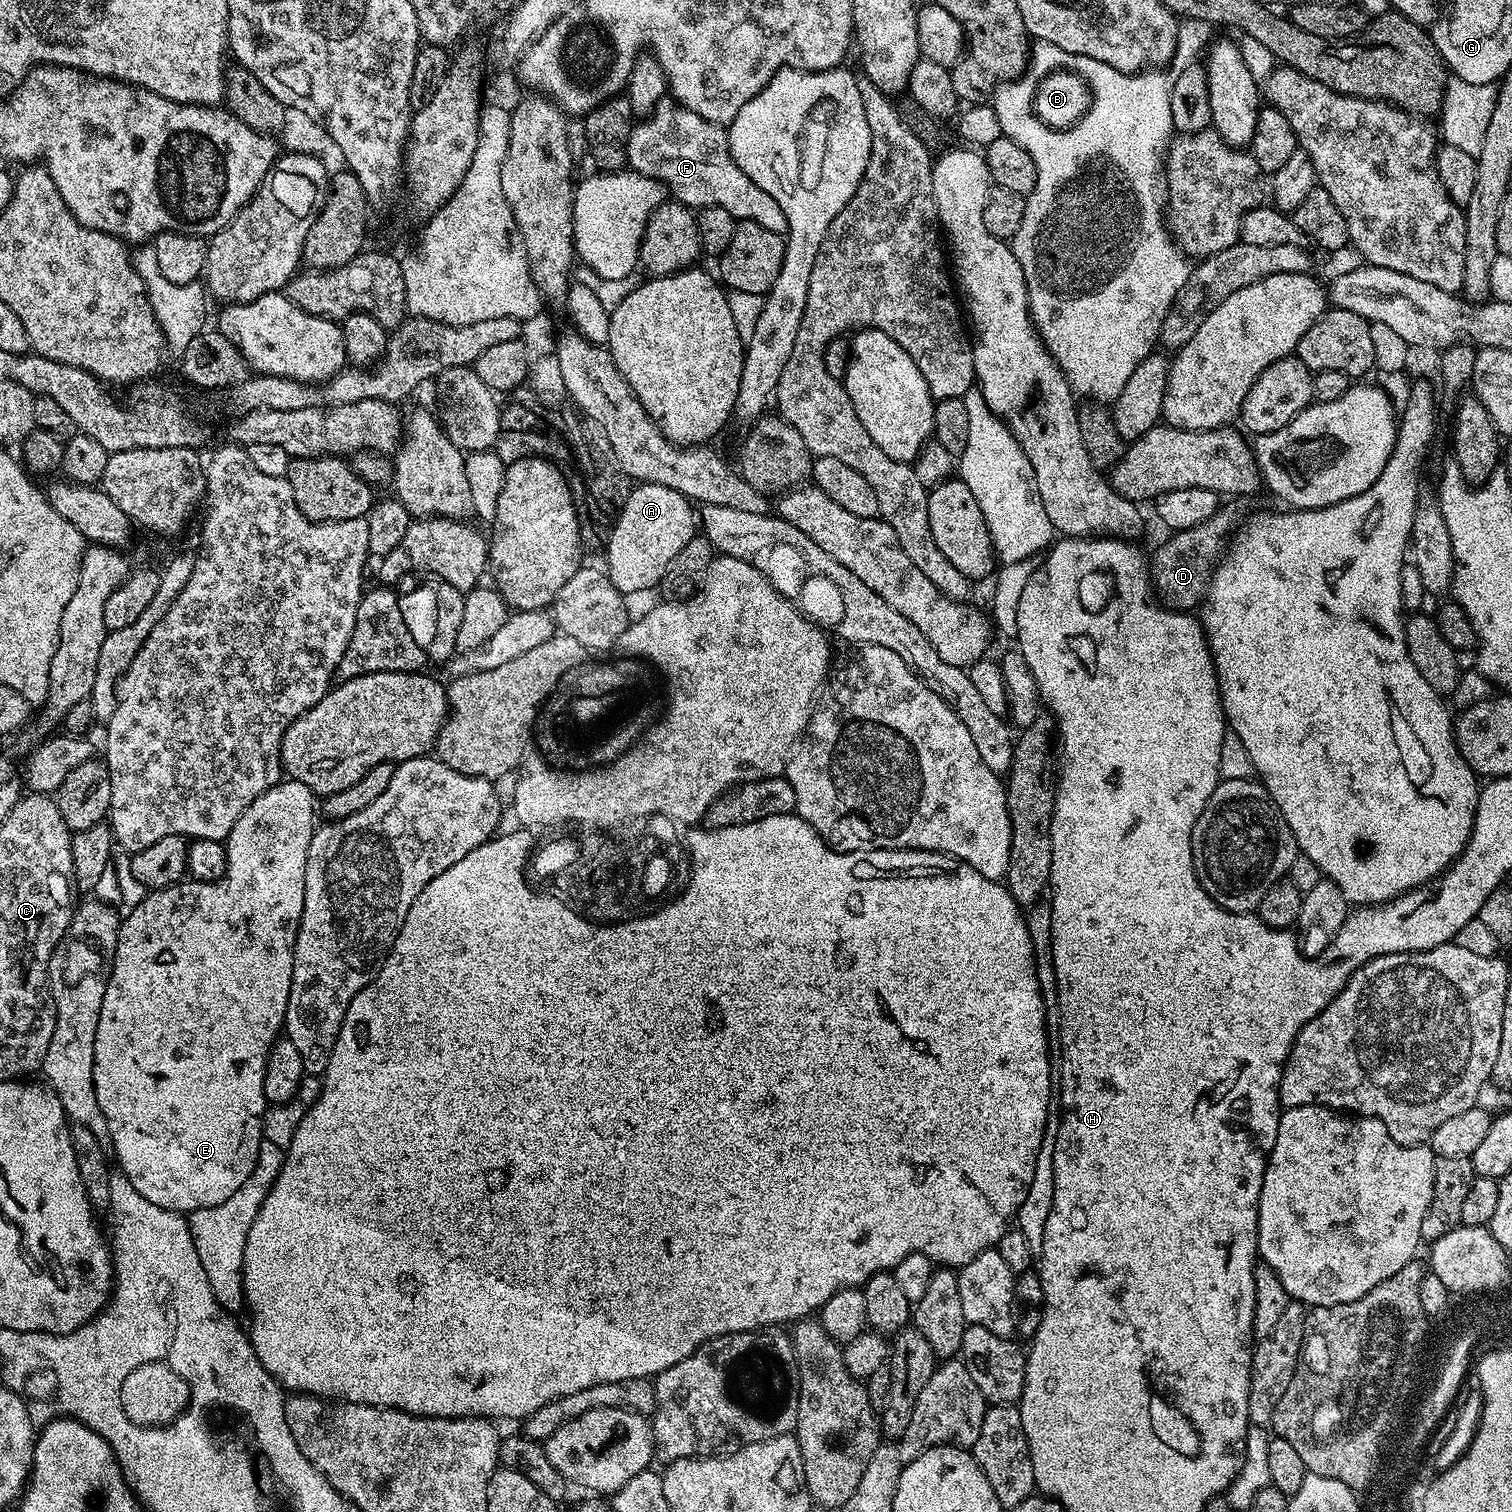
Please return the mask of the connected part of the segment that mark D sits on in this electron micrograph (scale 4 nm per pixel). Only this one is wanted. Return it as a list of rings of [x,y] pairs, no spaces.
[[[1240,498],[1221,503],[1218,511],[1206,518],[1206,522],[1190,530],[1172,532],[1165,544],[1158,545],[1150,552],[1150,583],[1155,595],[1167,607],[1177,610],[1196,610],[1201,607],[1202,601],[1208,595],[1208,581],[1212,578],[1213,568],[1220,563],[1229,547],[1230,537],[1249,515],[1250,509],[1244,504],[1247,503]]]

